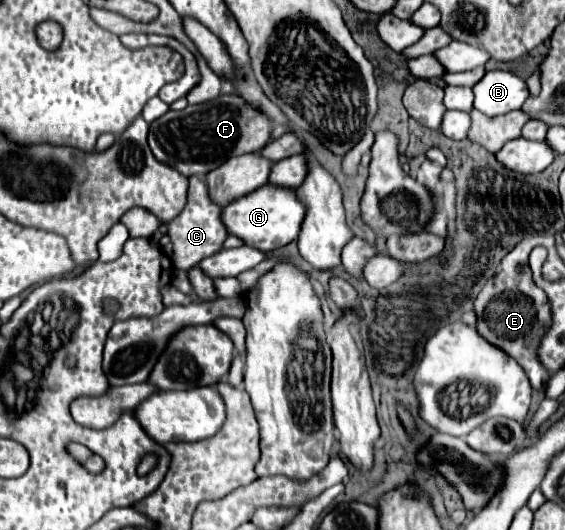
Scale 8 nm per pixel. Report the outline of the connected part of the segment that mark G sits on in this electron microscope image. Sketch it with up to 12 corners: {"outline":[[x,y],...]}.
{"outline":[[266,185],[226,205],[230,235],[262,253],[298,237],[306,207]]}

